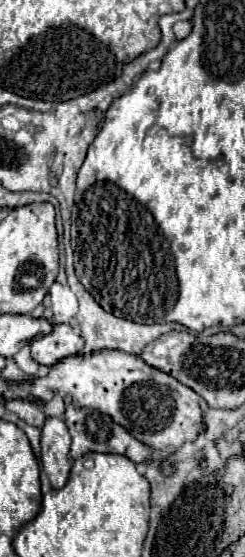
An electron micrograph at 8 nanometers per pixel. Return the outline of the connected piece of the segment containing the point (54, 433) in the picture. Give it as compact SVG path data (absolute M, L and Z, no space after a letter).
M48 418L44 428L42 428L42 470L46 472L52 488L62 488L70 476L70 468L72 468L72 460L68 456L70 450L70 434L68 434L68 426L64 424L64 420L60 418Z

